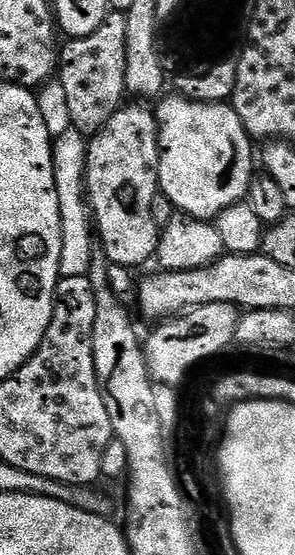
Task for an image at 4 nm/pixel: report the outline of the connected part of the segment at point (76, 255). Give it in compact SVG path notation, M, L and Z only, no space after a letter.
M70 127L53 140L53 169L56 175L57 199L61 217L61 267L62 277L76 278L90 272L94 250L92 219L85 196L85 169L87 138Z

